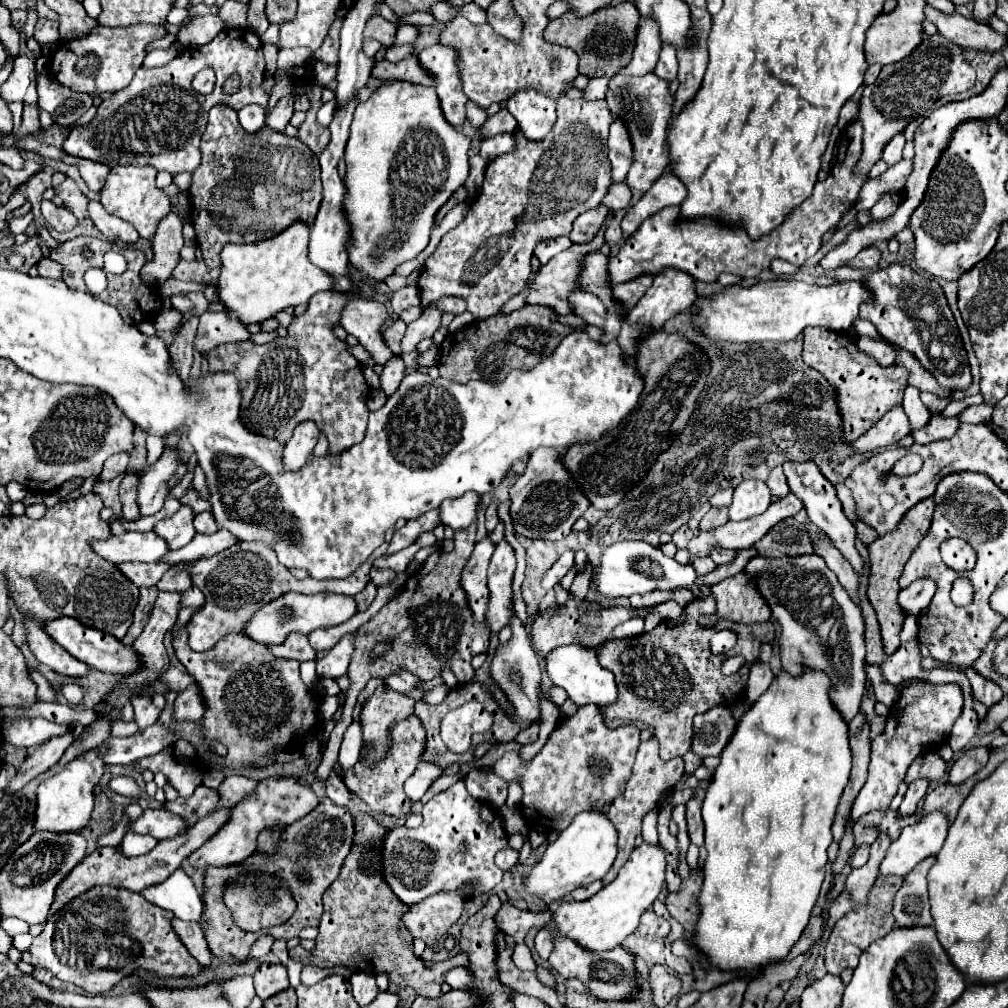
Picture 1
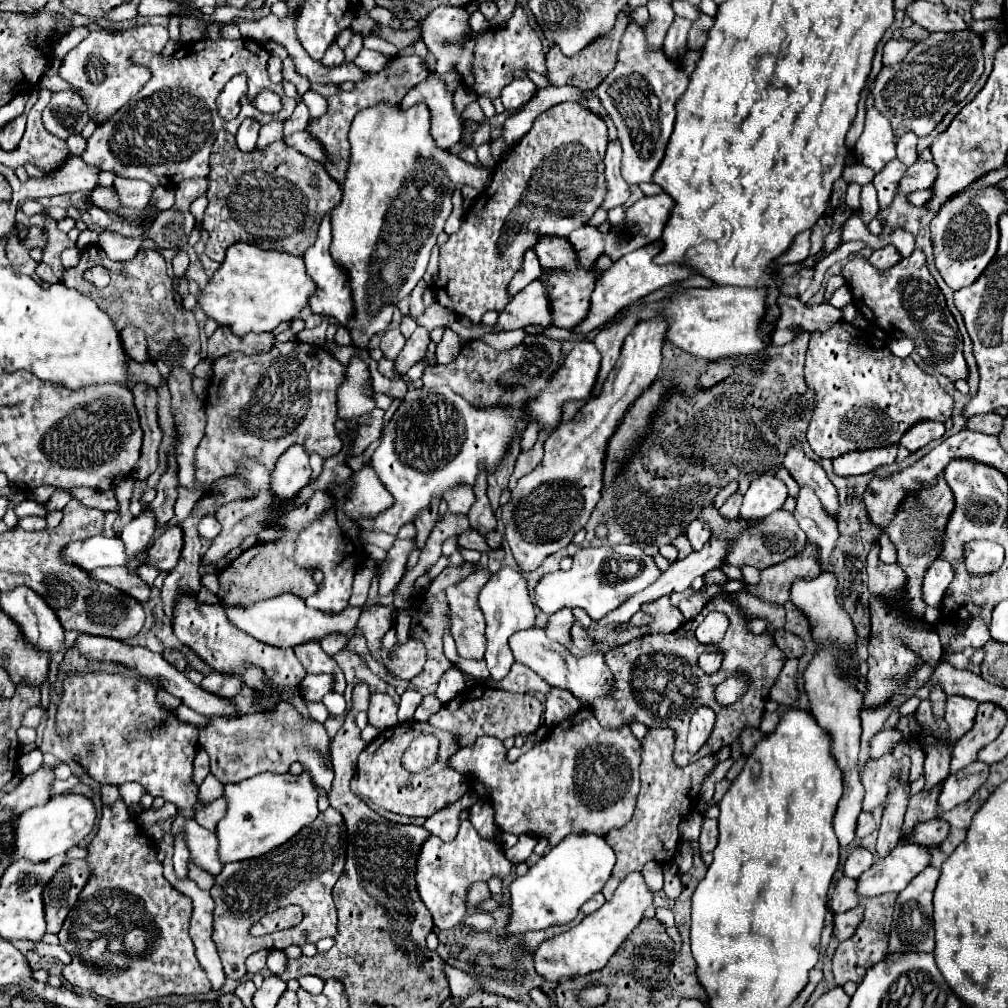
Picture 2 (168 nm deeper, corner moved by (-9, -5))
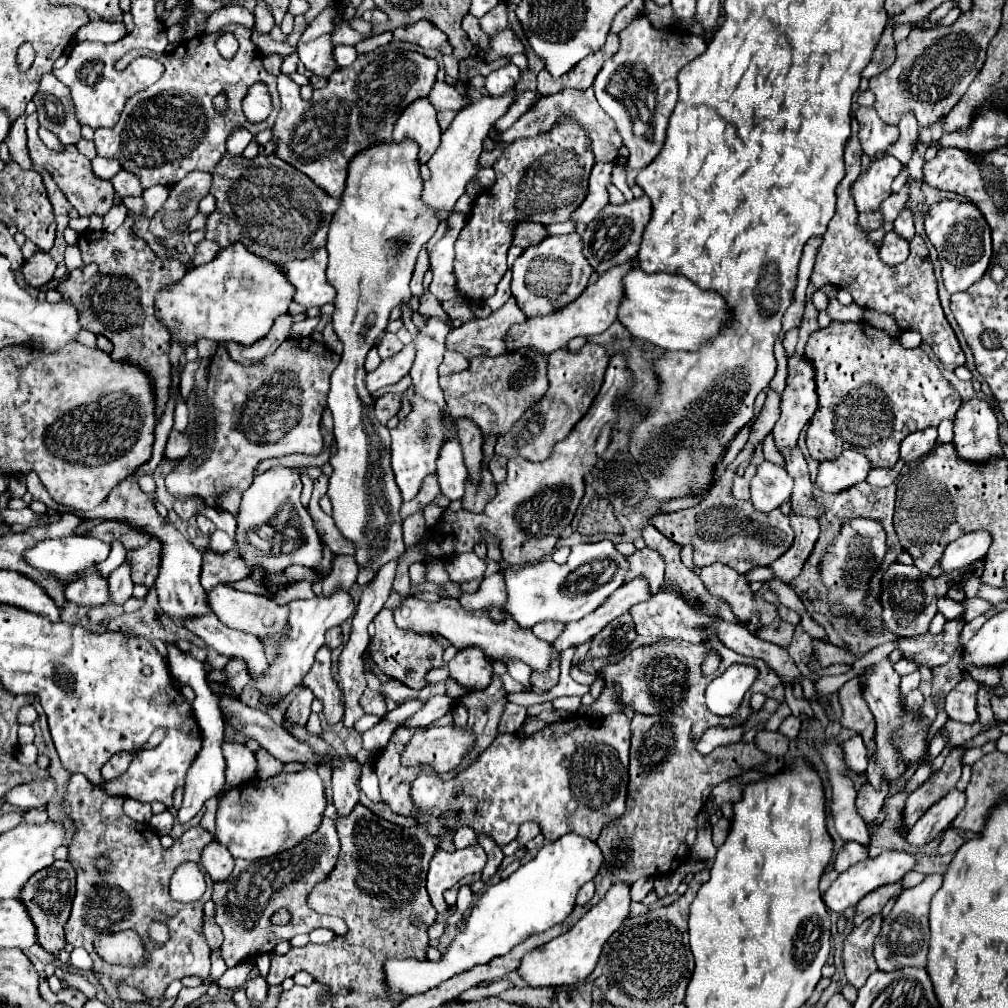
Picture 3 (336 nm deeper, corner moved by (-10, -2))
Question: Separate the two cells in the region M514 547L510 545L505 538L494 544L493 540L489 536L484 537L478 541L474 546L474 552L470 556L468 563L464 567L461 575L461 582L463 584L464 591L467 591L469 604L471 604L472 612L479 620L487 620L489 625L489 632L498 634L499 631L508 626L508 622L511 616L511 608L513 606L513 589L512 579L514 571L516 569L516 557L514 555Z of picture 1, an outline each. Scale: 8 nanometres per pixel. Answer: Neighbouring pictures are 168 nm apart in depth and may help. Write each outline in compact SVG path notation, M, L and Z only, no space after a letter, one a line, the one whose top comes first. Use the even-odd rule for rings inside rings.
M489 536L478 541L461 575L463 589L467 591L472 612L479 620L485 620L490 604L487 571L494 551L495 544Z
M505 538L495 544L495 551L490 558L490 564L488 567L488 589L490 590L490 604L488 606L488 611L485 616L489 625L489 632L498 634L499 631L508 626L508 622L511 616L511 608L513 606L513 589L512 589L512 579L514 571L516 569L516 557L514 555L514 547L510 545Z

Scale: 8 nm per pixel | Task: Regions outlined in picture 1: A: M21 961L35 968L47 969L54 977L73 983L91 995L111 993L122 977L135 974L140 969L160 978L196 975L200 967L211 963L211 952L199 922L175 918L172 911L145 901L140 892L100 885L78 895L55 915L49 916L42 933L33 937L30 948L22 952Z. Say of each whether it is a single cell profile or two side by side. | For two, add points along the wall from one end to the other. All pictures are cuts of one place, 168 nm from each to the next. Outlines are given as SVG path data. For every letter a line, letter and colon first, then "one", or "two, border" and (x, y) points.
A: two, border (174, 918), (170, 921), (171, 928), (201, 966)

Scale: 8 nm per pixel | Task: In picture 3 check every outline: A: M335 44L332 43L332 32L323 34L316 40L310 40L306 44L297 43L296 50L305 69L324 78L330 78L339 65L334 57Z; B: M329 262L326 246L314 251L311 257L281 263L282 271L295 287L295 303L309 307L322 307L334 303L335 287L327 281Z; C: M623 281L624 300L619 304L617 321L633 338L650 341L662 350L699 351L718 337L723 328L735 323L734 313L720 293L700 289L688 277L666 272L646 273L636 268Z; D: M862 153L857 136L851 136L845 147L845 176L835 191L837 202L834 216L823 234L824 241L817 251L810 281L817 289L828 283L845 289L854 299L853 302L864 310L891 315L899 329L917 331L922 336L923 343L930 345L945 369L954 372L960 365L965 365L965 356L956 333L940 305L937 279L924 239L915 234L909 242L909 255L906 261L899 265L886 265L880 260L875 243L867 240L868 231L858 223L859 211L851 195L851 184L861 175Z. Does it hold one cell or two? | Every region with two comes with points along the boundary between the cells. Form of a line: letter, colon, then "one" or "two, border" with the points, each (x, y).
A: one
B: one
C: one
D: one

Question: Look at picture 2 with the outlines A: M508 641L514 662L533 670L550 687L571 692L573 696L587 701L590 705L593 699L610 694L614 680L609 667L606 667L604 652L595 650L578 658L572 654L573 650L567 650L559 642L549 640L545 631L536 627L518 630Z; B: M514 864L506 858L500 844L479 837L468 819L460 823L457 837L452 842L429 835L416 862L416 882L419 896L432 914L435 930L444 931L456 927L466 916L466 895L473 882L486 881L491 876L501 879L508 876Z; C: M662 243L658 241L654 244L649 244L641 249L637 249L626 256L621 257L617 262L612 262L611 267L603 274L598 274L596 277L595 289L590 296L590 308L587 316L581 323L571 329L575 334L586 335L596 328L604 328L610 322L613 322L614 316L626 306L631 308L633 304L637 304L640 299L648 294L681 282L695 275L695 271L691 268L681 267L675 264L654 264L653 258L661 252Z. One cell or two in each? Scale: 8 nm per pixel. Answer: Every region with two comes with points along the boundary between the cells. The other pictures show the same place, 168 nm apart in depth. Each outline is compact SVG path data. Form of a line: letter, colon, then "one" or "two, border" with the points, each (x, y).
A: one
B: one
C: one

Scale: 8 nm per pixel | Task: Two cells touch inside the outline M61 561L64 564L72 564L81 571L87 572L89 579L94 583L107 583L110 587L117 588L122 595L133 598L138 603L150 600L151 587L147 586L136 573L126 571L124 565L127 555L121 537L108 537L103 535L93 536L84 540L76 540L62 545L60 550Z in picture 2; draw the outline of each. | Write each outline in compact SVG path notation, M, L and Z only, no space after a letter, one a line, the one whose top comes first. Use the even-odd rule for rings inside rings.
M103 535L68 542L66 545L62 545L59 554L61 555L62 563L72 564L72 566L79 567L81 571L87 573L99 567L124 567L128 559L121 537L106 538L106 536Z
M124 567L95 568L88 576L94 583L107 583L138 603L150 600L151 587L147 586L138 574L126 571Z

